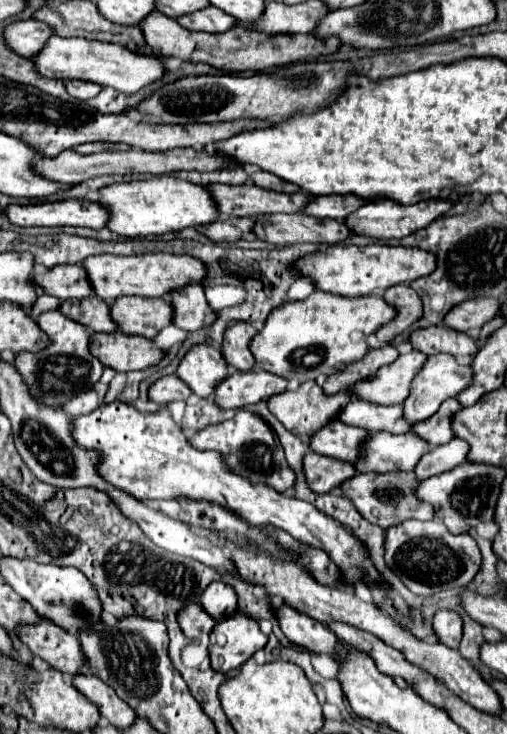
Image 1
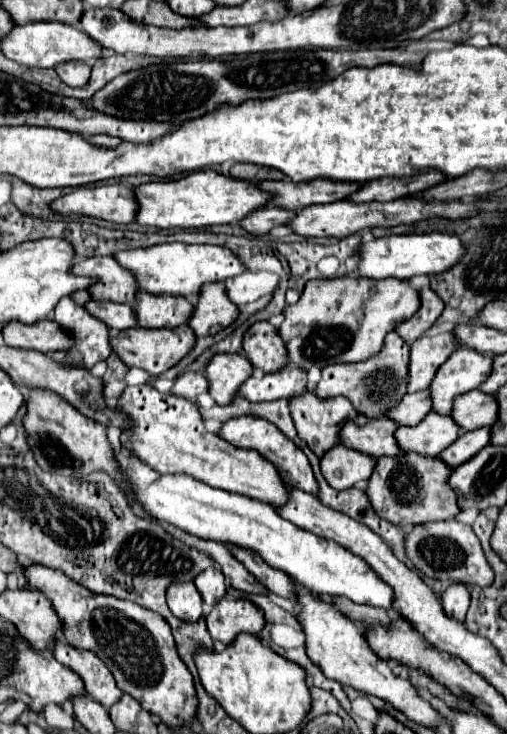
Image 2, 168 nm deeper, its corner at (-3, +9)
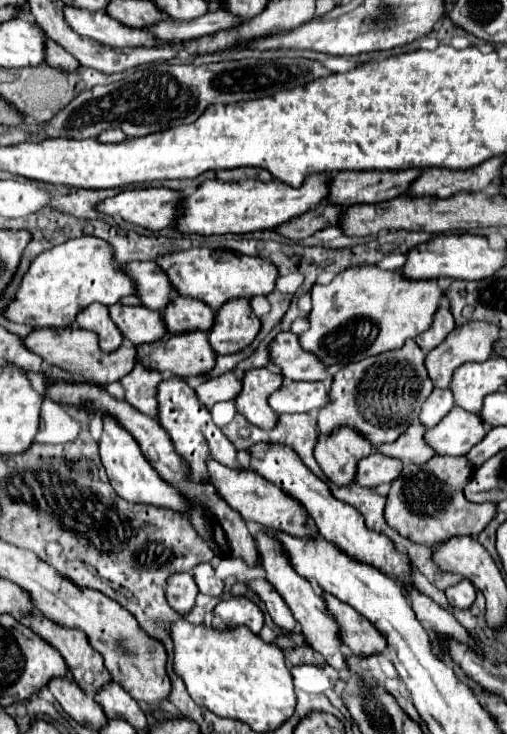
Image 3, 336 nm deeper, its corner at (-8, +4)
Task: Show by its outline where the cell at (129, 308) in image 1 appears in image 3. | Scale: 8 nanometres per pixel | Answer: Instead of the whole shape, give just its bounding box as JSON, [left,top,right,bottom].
[161,294,213,334]

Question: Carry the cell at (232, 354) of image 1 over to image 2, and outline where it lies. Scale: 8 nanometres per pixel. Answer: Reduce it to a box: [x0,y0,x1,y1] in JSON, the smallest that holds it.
[244,323,288,373]

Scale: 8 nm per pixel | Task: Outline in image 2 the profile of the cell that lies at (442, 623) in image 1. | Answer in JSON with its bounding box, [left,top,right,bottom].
[442,583,470,621]

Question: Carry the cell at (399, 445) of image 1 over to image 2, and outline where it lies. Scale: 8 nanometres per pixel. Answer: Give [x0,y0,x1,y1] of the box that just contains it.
[396,411,460,455]

